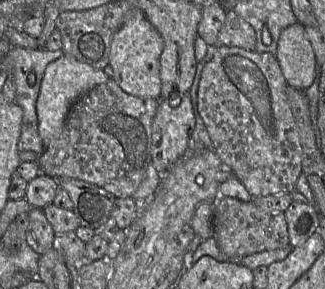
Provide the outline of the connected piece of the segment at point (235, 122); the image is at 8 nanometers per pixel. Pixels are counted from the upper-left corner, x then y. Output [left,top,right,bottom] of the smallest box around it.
[190,47,303,197]

